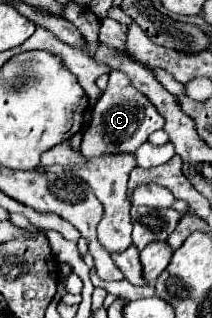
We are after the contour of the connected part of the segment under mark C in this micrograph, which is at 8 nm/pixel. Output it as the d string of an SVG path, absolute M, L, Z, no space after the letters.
M113 71L109 75L107 89L93 107L93 117L79 149L85 157L97 157L105 153L133 153L141 143L147 141L153 131L161 129L163 123L165 119L159 115L159 111L127 83L127 75Z

